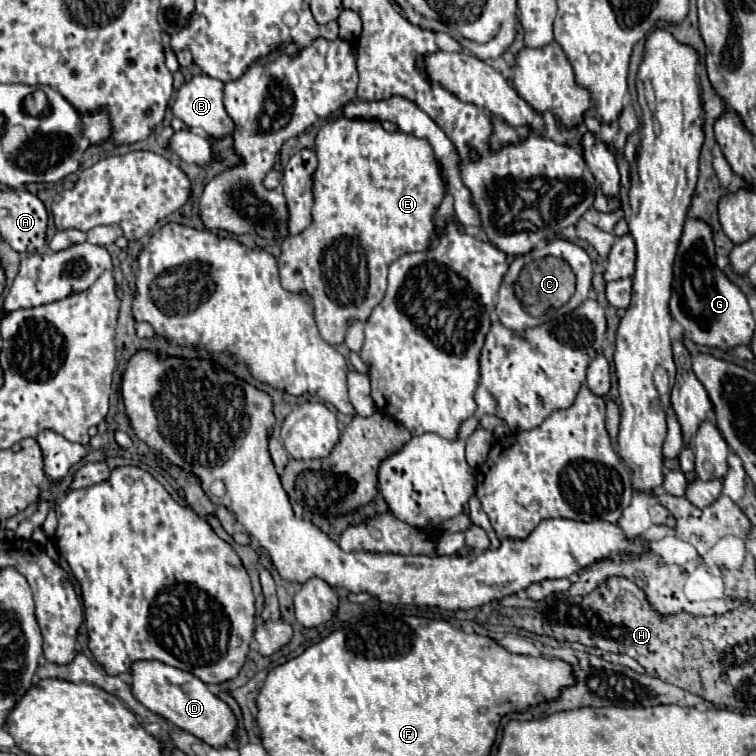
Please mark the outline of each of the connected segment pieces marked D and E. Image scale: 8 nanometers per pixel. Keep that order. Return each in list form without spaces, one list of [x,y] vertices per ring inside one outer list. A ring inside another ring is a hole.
[[[138,661],[132,667],[132,693],[146,709],[162,715],[166,721],[192,733],[212,747],[220,749],[236,741],[234,733],[238,729],[238,719],[232,709],[220,697],[210,693],[206,683],[186,671],[158,661]]]
[[[340,117],[326,123],[318,131],[314,143],[318,167],[312,173],[312,225],[300,235],[282,241],[278,267],[286,291],[300,293],[304,289],[312,297],[322,339],[330,345],[340,345],[344,343],[350,321],[366,323],[372,309],[384,299],[390,263],[404,253],[428,251],[432,245],[436,237],[434,215],[446,197],[446,183],[426,139],[402,131],[388,133],[380,121]]]

